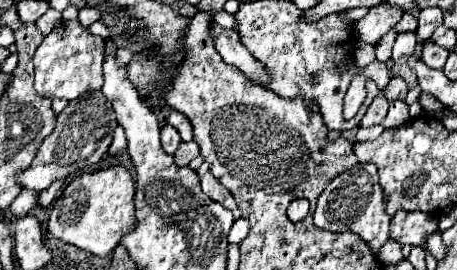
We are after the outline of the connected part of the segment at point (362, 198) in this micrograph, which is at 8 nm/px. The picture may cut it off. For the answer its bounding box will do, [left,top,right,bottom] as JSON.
[313,164,389,254]

